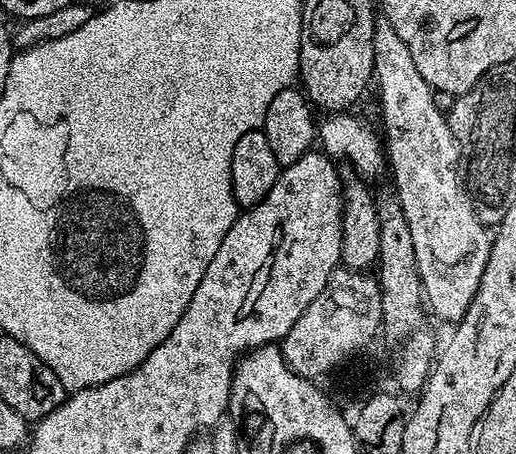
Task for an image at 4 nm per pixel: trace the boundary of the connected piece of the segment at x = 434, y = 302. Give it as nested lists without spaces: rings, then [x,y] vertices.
[[[384,19],[376,23],[373,44],[373,71],[375,85],[379,87],[385,153],[395,179],[395,194],[414,242],[422,294],[435,317],[455,323],[465,315],[478,291],[492,238],[462,189],[460,151],[448,118],[435,106],[433,89],[420,76],[407,45]]]

